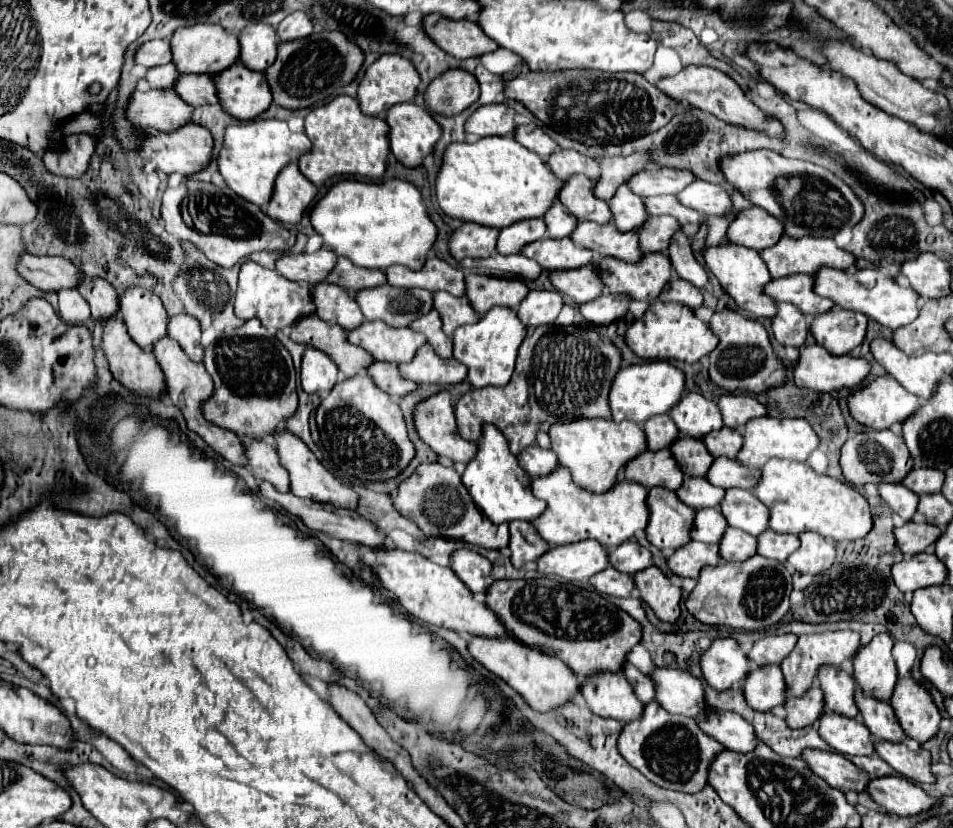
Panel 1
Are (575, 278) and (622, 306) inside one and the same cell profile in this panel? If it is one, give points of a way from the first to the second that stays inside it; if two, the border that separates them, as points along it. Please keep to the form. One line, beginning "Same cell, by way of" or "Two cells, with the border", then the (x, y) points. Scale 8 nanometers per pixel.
Two cells, with the border (578, 306), (580, 304), (588, 303), (588, 301), (593, 301), (594, 299), (596, 299), (596, 297), (602, 296), (605, 292), (608, 291)

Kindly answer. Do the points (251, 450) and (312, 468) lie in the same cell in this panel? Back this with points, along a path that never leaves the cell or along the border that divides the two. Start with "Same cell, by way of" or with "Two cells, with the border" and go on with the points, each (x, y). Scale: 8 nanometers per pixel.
Two cells, with the border (271, 439), (274, 442), (275, 448), (277, 449), (281, 464), (285, 466), (285, 468), (288, 470), (291, 492)

